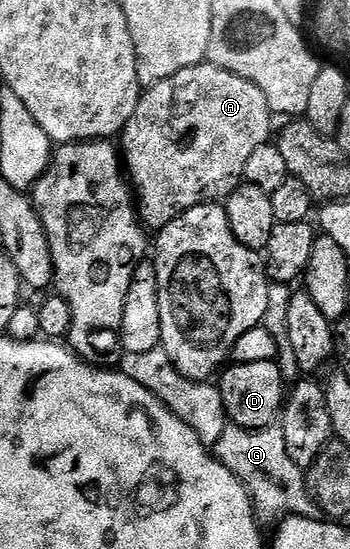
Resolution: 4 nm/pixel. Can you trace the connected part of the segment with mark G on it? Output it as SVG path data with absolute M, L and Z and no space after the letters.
M229 424L215 447L215 457L240 480L253 501L253 512L262 527L276 527L287 516L315 518L319 511L309 499L305 487L305 471L287 456L287 440L283 440L280 425L274 424L262 430L245 430Z

